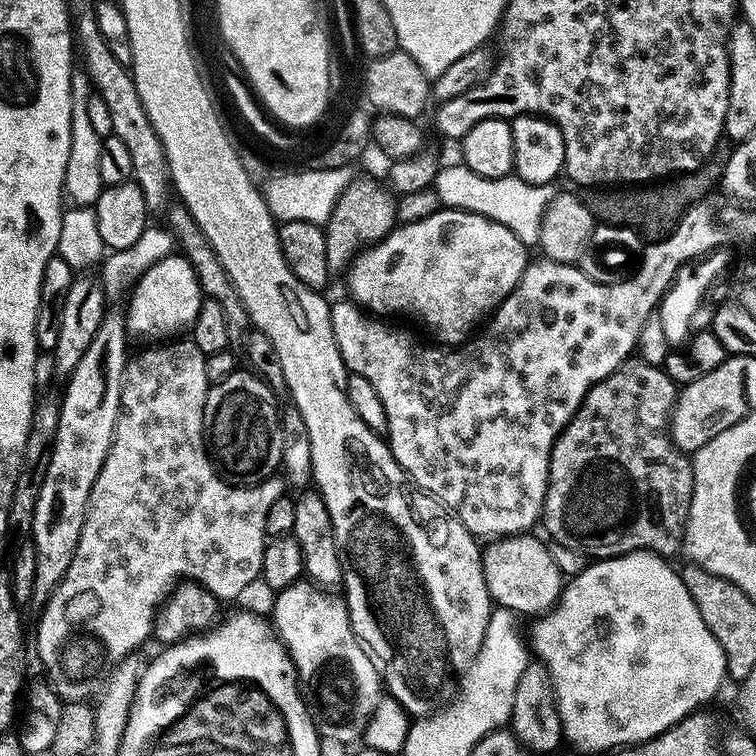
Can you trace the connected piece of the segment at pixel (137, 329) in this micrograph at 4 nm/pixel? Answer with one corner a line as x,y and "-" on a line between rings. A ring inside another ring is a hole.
171,254
155,262
131,285
132,297
126,307
126,327
133,337
149,336
149,341
160,342
165,338
176,338
183,330
191,329
198,318
198,310
202,303
200,283
192,263
183,255

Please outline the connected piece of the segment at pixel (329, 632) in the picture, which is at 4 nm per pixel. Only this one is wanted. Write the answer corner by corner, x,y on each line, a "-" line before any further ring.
307,579
296,580
275,593
276,605
272,608
270,624
288,649
301,681
312,687
320,703
318,716
323,731
340,744
352,744
364,739
371,716
382,699
382,681
367,648
354,634
343,599
332,595
336,594
329,594

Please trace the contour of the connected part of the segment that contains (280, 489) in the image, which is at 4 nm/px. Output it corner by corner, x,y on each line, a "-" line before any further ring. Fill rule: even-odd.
176,338
171,342
160,342
155,346
148,346
145,352
140,352
129,359
124,367
124,385
120,391
120,417
114,430
114,438
110,450
106,454
106,462
102,462
102,470
94,482
94,490
90,490
88,499
88,513
86,522
82,526
82,538
78,538
78,546
74,550
74,562
70,562
70,570
58,582
54,594
48,599
39,613
40,625
36,628
36,652
40,655
40,664
44,667
43,675
47,683
61,700
73,704
92,702
103,693
112,672
120,663
137,651
139,644
144,644
152,636
152,623
156,612
163,604
168,593
180,583
181,580
192,580
201,584
210,594
214,594
221,602
232,600
240,596
255,580
261,579
260,571
264,565
264,545
266,543
266,514
270,514
270,506
278,502
286,494
286,481
283,475
277,474
266,478
260,484
237,486
224,479
216,471
205,447
203,439
198,438
202,428
204,403
210,387
206,378
206,357
202,350
190,338

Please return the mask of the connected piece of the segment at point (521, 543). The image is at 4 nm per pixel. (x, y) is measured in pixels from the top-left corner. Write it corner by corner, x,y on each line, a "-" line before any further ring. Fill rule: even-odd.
536,534
505,536
502,540
491,541
483,549
482,555
486,586
501,609
521,617
536,618
555,607
566,580
554,562
552,548
544,545

